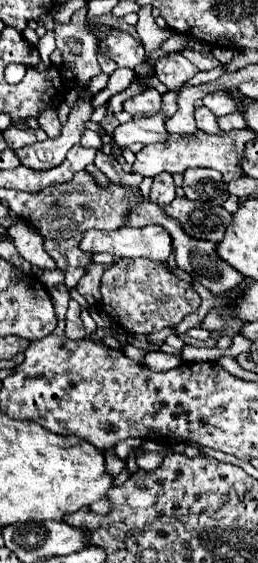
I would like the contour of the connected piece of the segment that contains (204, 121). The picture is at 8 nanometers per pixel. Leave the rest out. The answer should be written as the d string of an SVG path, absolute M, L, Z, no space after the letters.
M205 106L195 108L195 120L197 120L197 128L203 132L217 134L217 130L221 130L217 124L217 116L213 116L213 112L209 112L209 108Z

